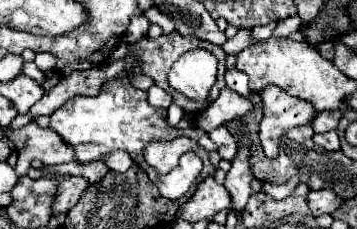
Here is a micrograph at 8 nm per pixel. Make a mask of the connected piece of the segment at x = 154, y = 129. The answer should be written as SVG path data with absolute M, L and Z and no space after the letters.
M122 75L122 77L114 77L114 79L108 79L104 85L102 85L102 91L98 97L74 97L70 99L64 107L60 107L58 111L54 111L50 115L50 129L54 129L66 143L74 145L76 149L76 159L78 161L100 161L102 157L106 157L110 151L128 151L130 157L146 171L150 173L150 169L146 167L146 161L142 157L142 149L148 141L152 139L162 139L162 137L178 137L178 135L188 135L188 137L194 137L198 143L202 143L202 147L206 151L216 151L216 145L210 141L208 133L200 131L198 127L196 129L178 129L178 127L172 127L168 125L166 121L166 111L164 109L156 109L148 103L148 93L142 91L142 89L136 89L130 81L128 81L128 75Z

